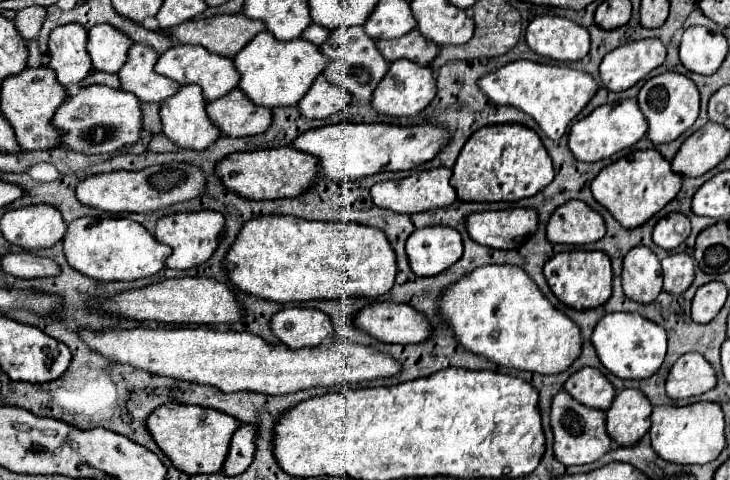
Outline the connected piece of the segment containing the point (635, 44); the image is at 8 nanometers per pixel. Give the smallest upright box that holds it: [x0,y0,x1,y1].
[600,39,666,91]

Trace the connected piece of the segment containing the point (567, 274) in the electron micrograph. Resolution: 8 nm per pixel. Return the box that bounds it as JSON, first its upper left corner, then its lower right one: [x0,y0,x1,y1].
[544,251,612,309]

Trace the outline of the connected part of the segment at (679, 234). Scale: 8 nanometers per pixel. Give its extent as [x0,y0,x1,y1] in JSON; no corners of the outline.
[652,213,690,249]

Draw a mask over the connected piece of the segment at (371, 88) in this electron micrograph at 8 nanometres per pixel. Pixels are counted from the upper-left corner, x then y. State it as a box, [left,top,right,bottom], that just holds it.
[320,27,390,105]

